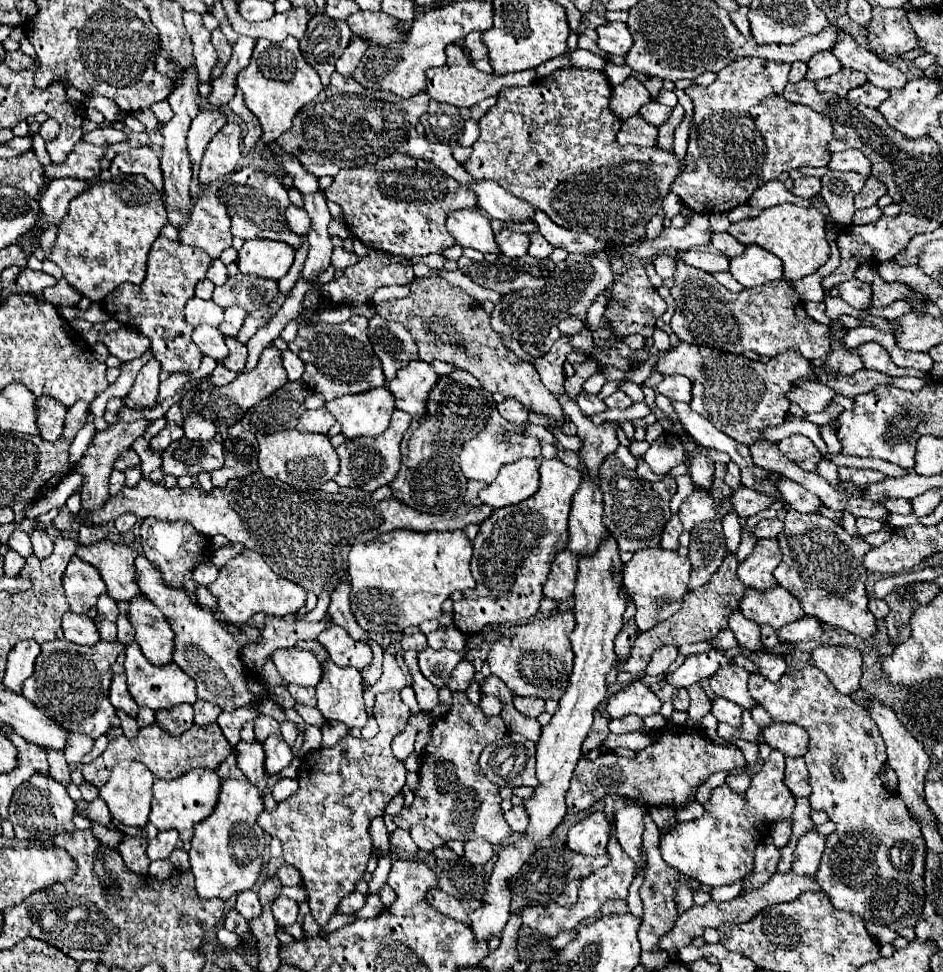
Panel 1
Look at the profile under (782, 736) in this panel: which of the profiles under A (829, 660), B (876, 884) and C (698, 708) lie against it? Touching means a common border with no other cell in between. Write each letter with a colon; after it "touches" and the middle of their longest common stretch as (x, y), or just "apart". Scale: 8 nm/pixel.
A: apart
B: touches (802, 728)
C: apart

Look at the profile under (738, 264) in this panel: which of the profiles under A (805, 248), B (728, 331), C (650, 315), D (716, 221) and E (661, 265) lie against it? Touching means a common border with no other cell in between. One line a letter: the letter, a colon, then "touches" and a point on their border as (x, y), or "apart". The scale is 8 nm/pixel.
A: touches (772, 254)
B: touches (764, 283)
C: apart
D: apart
E: apart

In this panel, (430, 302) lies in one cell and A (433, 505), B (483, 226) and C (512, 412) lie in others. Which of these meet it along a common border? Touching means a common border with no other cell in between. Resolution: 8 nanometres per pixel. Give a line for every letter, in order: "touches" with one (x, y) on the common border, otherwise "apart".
A: touches (480, 382)
B: apart
C: touches (519, 402)

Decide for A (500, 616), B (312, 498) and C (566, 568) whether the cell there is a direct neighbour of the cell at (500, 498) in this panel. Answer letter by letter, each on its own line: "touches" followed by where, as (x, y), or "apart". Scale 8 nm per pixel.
A: touches (530, 495)
B: touches (489, 505)
C: apart

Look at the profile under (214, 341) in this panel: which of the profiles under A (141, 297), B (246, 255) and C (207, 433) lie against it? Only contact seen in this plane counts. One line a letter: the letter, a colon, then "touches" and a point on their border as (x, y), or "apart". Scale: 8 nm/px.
A: touches (196, 344)
B: apart
C: apart

